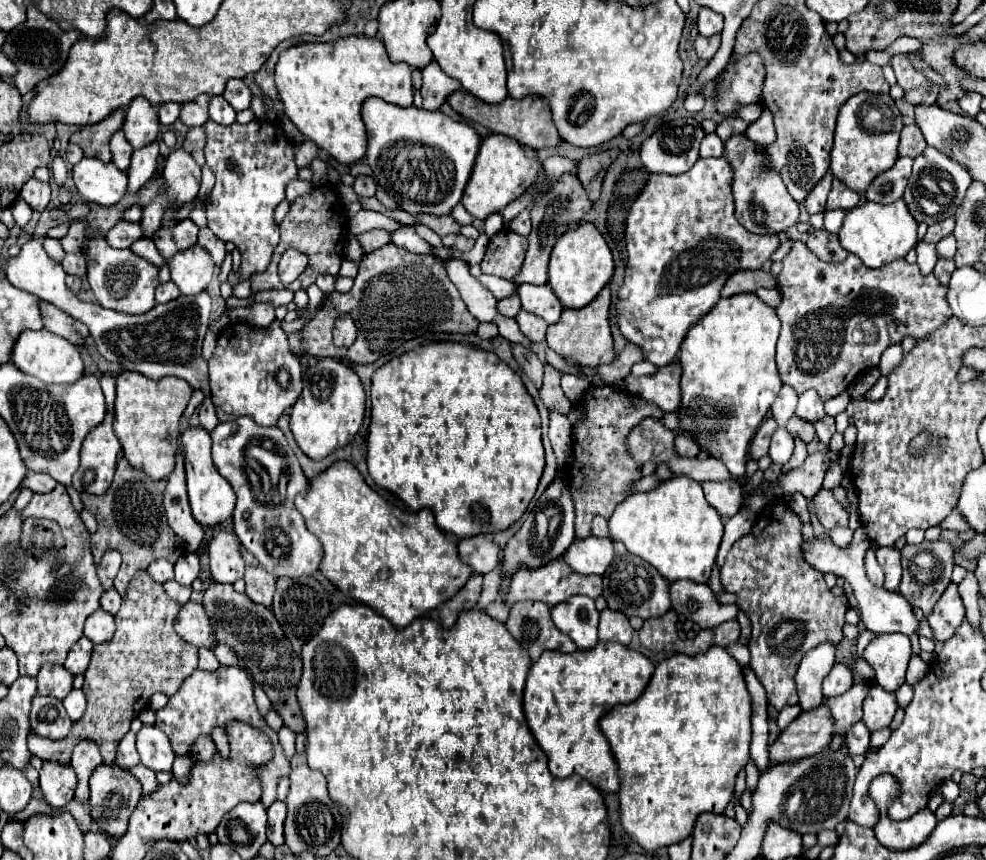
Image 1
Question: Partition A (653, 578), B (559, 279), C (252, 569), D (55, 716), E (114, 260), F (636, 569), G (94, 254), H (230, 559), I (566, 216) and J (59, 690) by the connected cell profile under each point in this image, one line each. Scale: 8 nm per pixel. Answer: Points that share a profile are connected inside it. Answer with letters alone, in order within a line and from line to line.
A F
B
C
D
E G
H
I
J

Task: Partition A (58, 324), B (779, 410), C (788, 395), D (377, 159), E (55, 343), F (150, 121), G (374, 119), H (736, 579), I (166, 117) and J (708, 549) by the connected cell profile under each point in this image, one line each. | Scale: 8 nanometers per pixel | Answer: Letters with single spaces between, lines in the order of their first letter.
A
B C
D G
E
F
H
I
J

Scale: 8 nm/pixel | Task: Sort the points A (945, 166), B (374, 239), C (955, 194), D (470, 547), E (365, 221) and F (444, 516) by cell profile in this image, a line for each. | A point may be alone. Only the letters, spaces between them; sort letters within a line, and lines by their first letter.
A C
B
D
E
F

